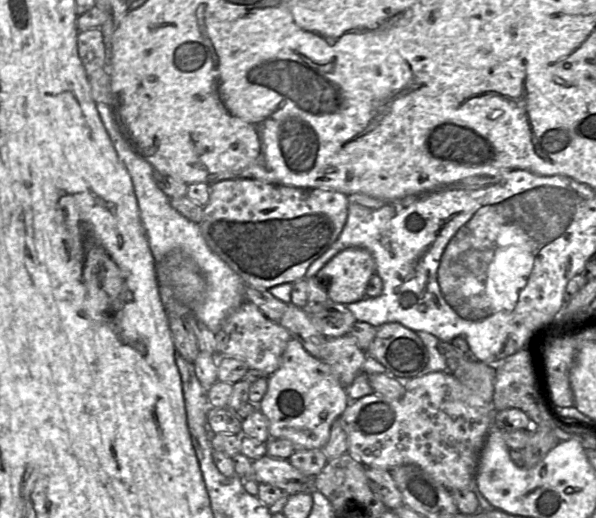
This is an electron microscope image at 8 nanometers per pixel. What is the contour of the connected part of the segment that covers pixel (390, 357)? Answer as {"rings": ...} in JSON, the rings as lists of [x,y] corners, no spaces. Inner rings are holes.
{"rings":[[[389,322],[377,327],[367,354],[374,357],[393,377],[421,375],[429,360],[427,347],[416,331]]]}

